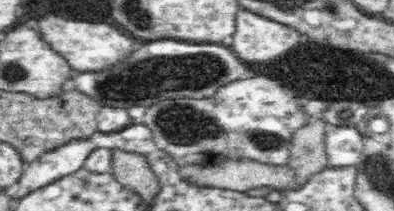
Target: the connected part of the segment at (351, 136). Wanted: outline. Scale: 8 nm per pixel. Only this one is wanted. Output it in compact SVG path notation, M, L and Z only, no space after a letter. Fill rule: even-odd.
M329 125L326 134L326 153L331 167L351 167L360 162L364 144L354 126Z

